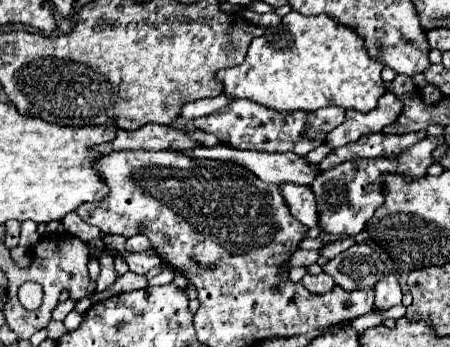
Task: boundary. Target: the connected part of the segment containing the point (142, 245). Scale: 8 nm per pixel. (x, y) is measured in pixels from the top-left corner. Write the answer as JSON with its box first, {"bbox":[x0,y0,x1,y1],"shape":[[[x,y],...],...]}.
{"bbox":[125,235,149,251],"shape":[[[133,235],[127,239],[125,243],[125,249],[127,251],[149,251],[149,241],[143,237],[143,235]]]}

